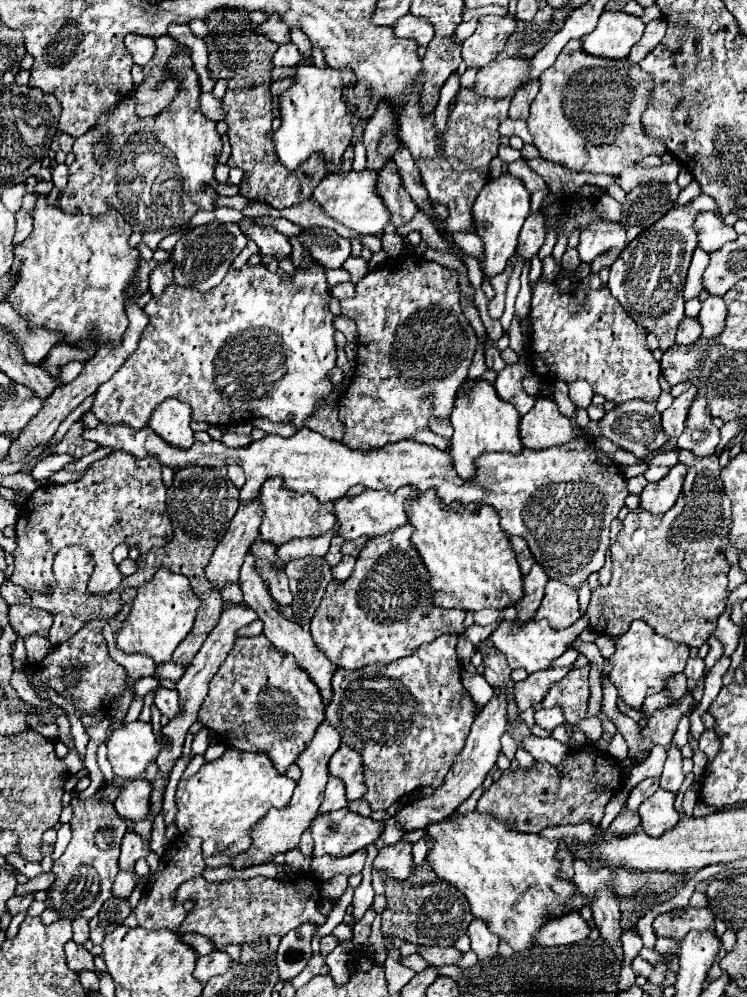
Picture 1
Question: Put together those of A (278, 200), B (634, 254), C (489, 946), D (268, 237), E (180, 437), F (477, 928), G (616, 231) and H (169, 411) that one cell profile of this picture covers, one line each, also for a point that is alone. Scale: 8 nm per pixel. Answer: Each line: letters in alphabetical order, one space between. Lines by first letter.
A
B
C F
D
E H
G

